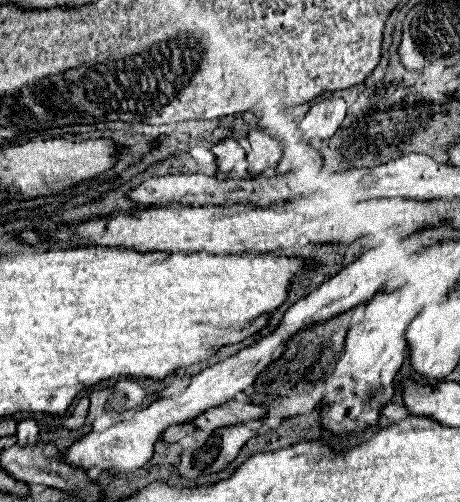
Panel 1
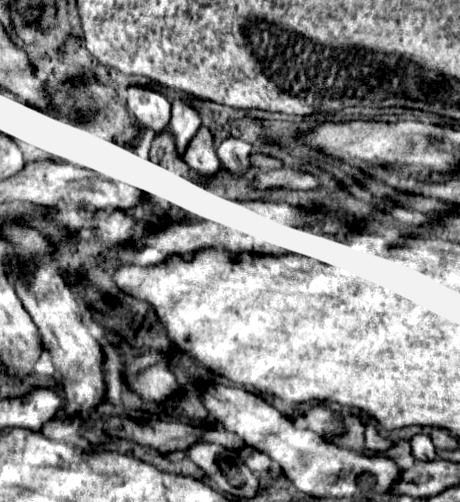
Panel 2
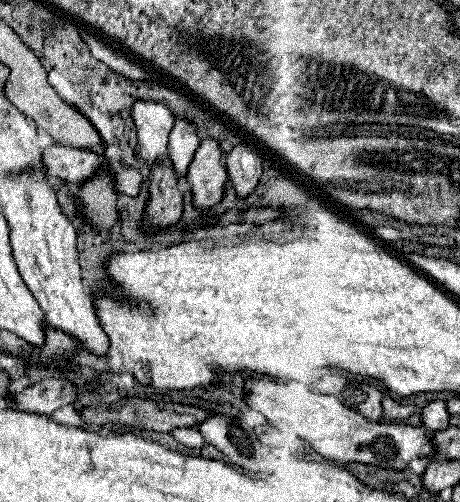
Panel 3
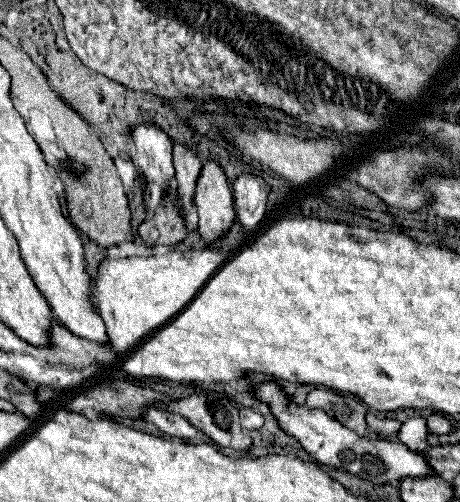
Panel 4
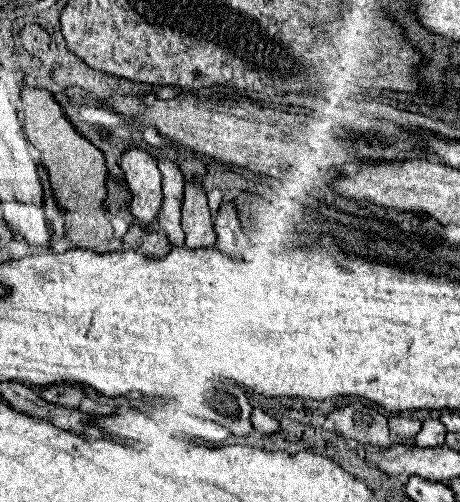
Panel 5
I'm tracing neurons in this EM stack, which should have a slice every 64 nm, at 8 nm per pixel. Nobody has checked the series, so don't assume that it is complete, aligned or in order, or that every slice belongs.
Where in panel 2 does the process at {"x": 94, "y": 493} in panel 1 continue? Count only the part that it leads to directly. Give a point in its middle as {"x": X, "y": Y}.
{"x": 425, "y": 479}

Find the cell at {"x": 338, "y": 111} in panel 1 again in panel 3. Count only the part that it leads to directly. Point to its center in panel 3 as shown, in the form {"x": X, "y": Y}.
{"x": 154, "y": 125}

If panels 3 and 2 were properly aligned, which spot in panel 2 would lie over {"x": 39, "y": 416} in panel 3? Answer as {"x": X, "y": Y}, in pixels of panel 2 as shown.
{"x": 29, "y": 427}

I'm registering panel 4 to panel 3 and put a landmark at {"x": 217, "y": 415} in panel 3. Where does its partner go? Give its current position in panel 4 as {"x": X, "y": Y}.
{"x": 202, "y": 403}

